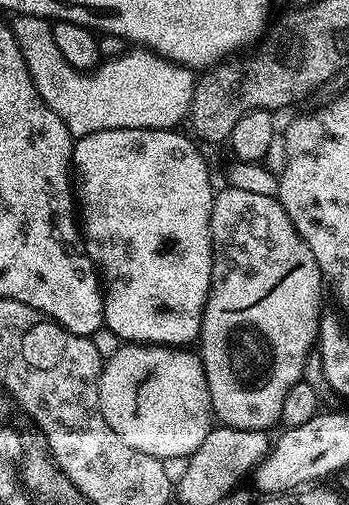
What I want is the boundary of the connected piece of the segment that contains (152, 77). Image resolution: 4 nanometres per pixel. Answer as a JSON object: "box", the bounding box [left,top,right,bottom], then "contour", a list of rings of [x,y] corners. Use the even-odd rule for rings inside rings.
{"box":[26,16,195,130],"contour":[[[32,16],[32,62],[26,62],[30,80],[38,88],[38,96],[49,102],[80,102],[80,118],[84,118],[84,130],[164,130],[173,129],[187,117],[193,98],[195,73],[160,55],[143,48],[132,48],[121,58],[101,61],[91,72],[64,66],[66,56],[58,52],[54,44],[52,22],[47,18]],[[52,74],[52,78],[44,78]]]}

